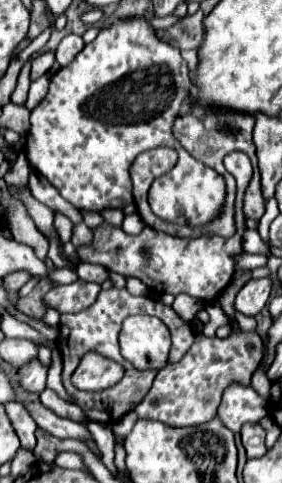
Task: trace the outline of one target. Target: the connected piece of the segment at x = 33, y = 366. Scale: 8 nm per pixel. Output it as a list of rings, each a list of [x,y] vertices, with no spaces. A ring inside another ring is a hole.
[[[39,358],[29,360],[25,366],[19,368],[17,376],[19,376],[19,384],[23,390],[27,392],[35,392],[41,394],[45,390],[45,378],[47,378],[47,366],[39,362]]]

